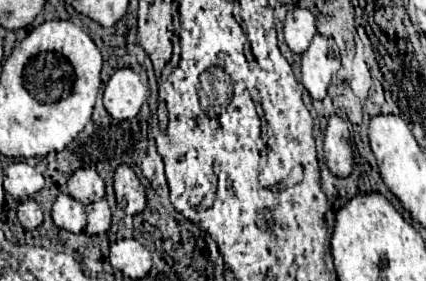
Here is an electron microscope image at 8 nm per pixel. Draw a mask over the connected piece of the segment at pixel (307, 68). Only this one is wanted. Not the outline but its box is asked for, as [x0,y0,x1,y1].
[301,33,339,99]

